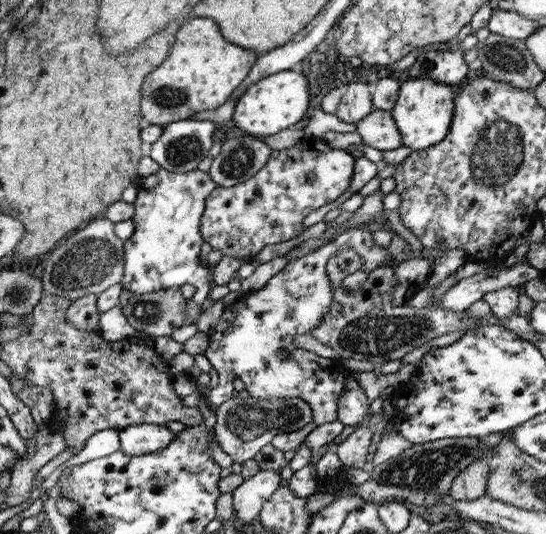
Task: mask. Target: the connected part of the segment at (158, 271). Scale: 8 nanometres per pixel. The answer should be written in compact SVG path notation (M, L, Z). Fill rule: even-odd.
M159 168L156 173L140 178L137 184L137 198L134 201L135 230L124 242L124 272L121 283L123 290L131 290L132 296L152 293L160 289L179 289L190 284L196 288L194 299L198 303L208 302L209 293L214 288L213 275L200 264L200 249L204 238L200 234L200 219L204 213L206 197L214 191L214 180L204 171L196 168L188 173L174 173Z

